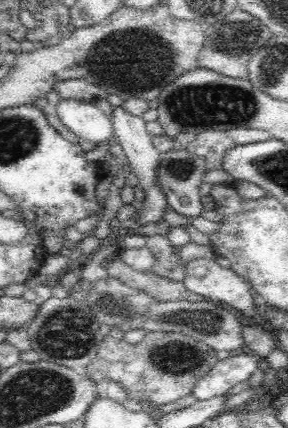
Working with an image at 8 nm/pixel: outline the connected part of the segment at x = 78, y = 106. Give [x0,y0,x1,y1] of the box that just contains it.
[55,99,114,145]

